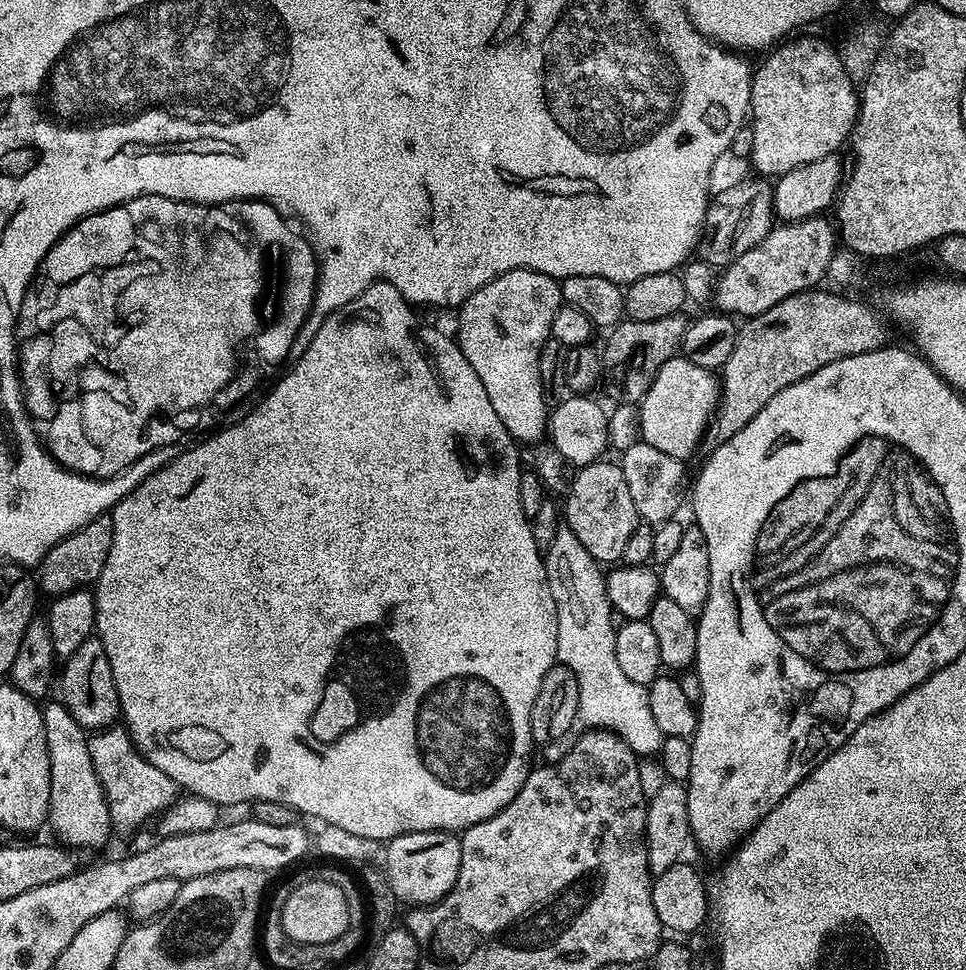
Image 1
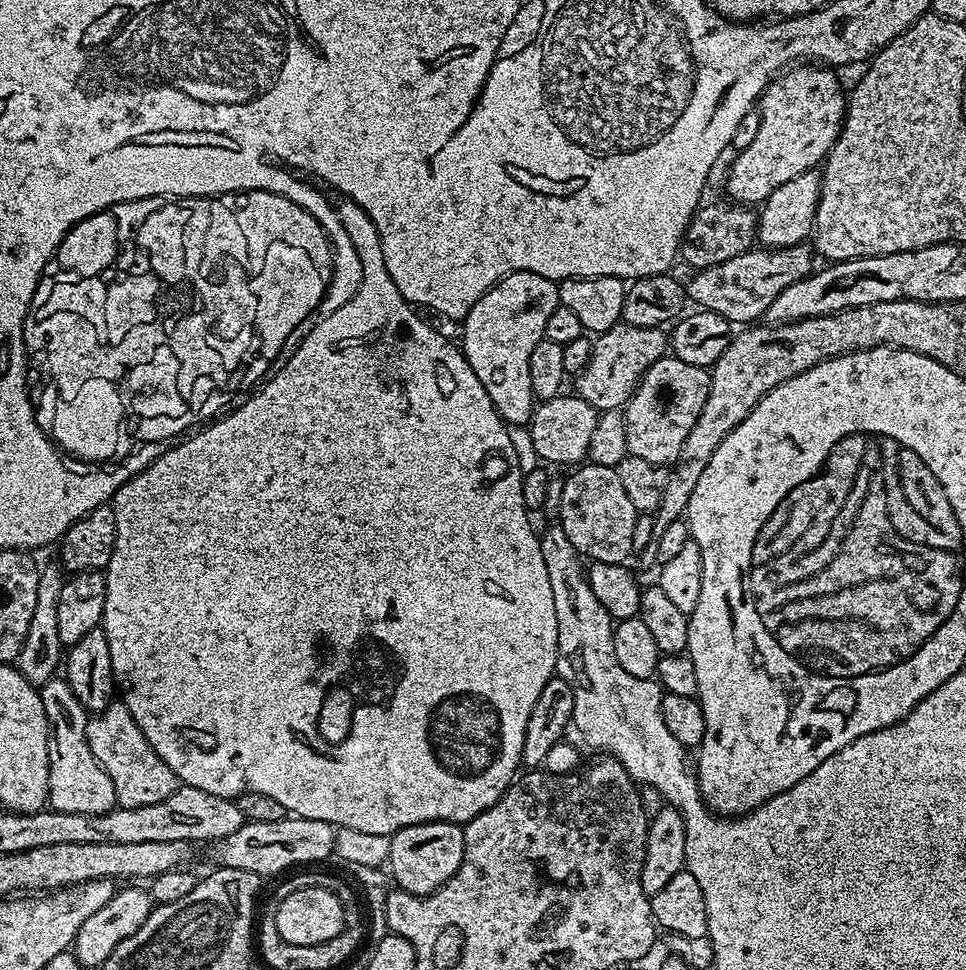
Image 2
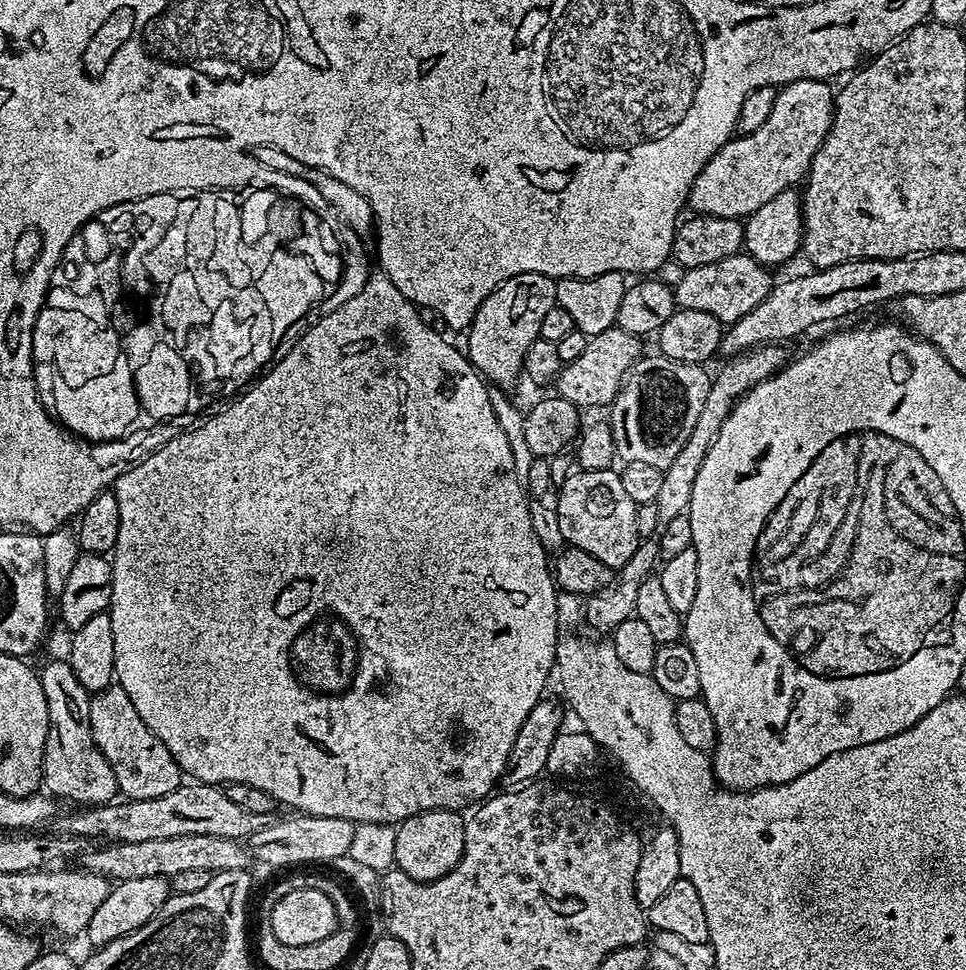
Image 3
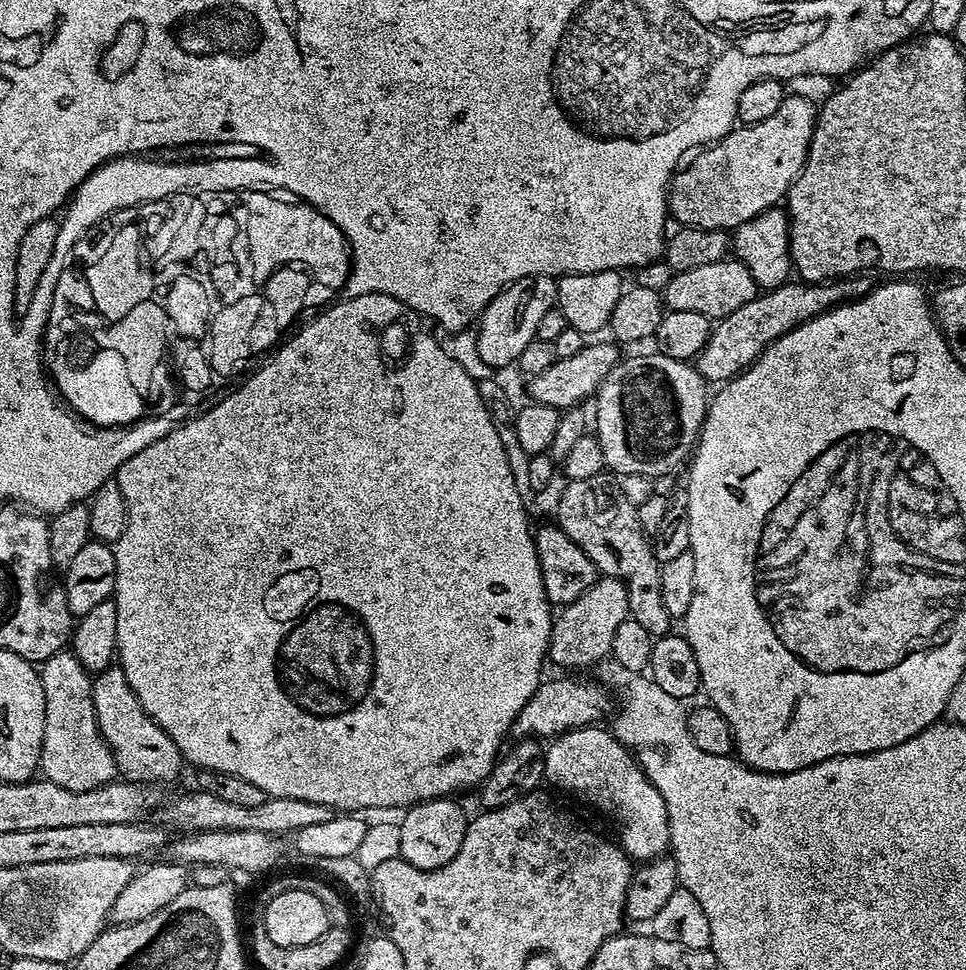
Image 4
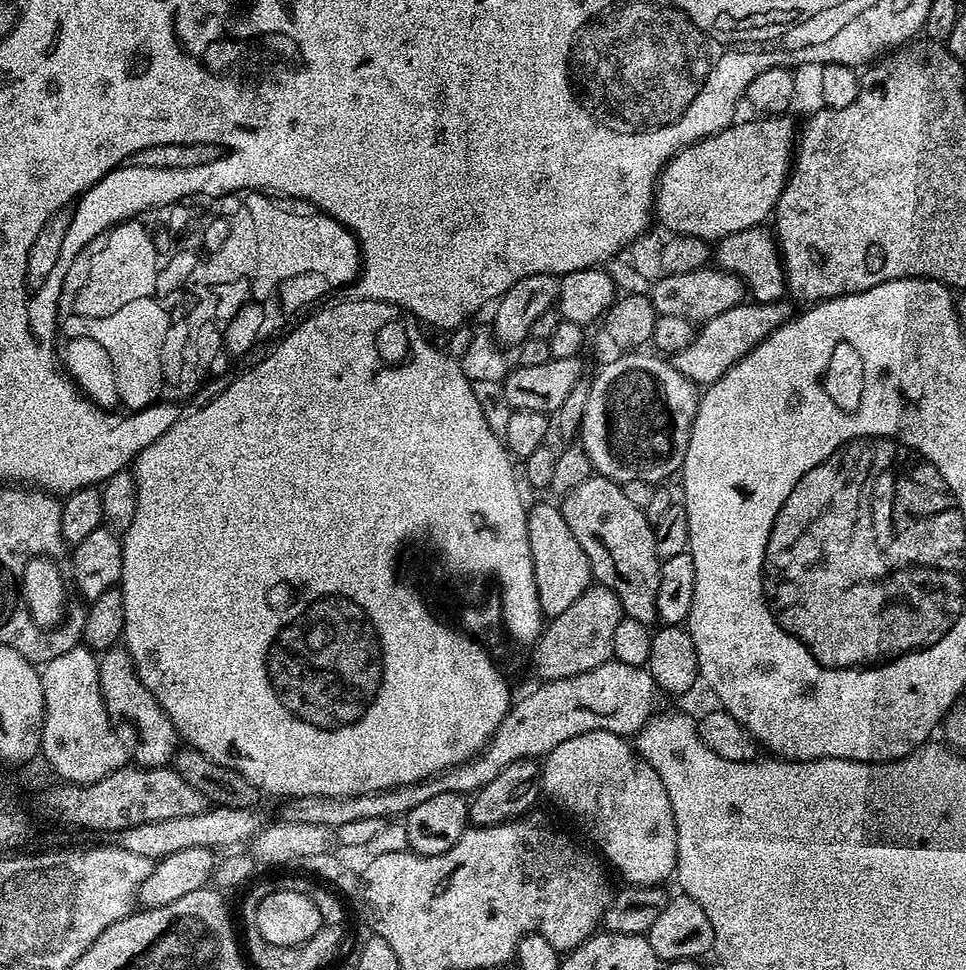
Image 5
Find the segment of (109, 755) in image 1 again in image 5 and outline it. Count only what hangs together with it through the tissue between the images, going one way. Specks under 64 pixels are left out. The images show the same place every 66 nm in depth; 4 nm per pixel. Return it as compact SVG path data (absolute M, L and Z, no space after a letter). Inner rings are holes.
M122 646L108 648L102 652L99 662L98 682L108 716L121 729L129 728L130 731L136 732L136 741L131 741L130 744L131 759L142 768L162 768L171 765L178 752L176 727L174 722L170 722L162 706L158 706L154 694L150 694L150 690L142 686L128 651Z

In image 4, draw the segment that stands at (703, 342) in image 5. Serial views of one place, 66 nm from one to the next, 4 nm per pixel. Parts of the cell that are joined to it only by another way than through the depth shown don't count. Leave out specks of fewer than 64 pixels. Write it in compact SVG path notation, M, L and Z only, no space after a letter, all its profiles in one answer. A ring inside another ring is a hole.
M853 274L847 278L837 278L823 284L789 282L781 288L774 288L756 295L750 302L746 302L746 306L738 306L734 314L723 316L721 320L715 321L708 345L701 350L694 361L695 368L709 382L732 380L751 366L769 344L782 338L798 325L821 316L823 312L835 308L837 304L867 296L874 287L874 281L868 276L871 275Z

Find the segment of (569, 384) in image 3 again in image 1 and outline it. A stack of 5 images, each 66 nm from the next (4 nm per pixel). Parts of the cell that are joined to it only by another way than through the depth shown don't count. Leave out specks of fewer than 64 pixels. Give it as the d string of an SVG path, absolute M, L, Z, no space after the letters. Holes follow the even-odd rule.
M677 314L670 318L658 318L658 322L638 322L623 319L607 333L608 341L602 347L602 376L608 379L608 392L617 401L639 405L650 390L658 370L680 352L686 320Z

